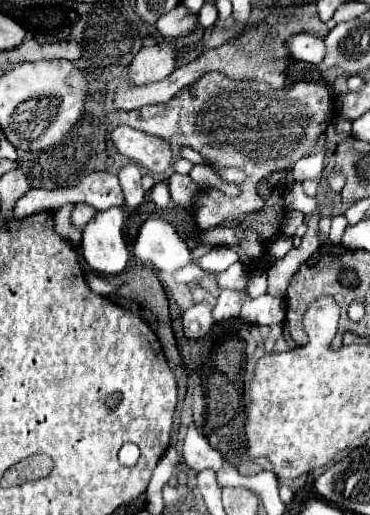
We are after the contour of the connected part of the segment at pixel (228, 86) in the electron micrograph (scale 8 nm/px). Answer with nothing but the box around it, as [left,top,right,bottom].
[107,72,333,228]

